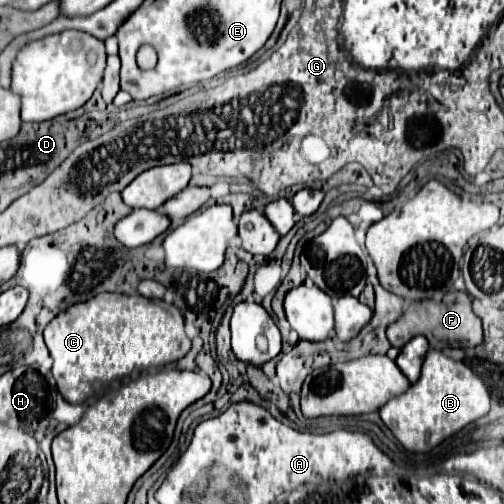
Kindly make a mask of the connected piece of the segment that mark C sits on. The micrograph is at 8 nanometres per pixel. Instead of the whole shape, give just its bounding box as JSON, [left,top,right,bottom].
[44,293,190,403]

